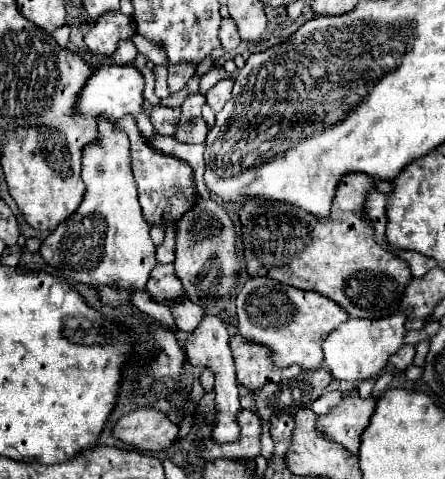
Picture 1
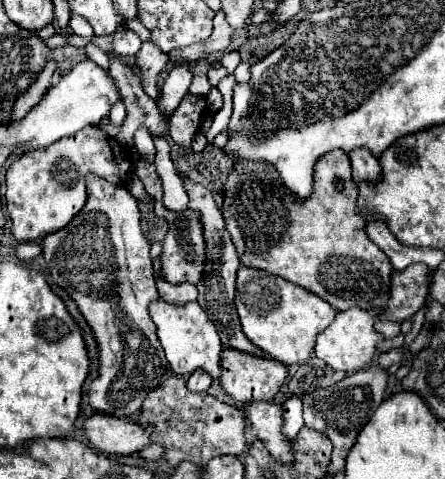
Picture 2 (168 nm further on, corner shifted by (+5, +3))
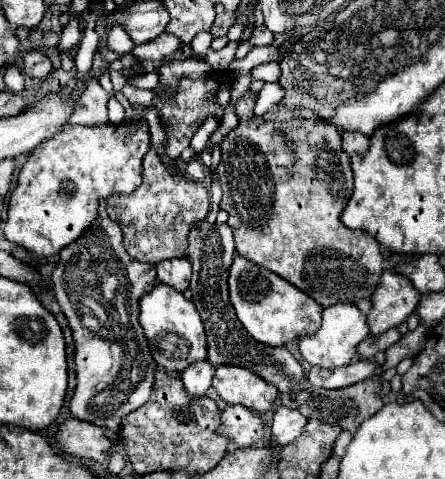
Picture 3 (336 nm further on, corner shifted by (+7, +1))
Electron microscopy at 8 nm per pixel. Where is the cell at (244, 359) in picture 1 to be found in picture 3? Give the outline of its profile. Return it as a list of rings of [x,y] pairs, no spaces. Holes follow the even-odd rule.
[[[216,366],[212,388],[226,404],[242,404],[256,414],[266,414],[274,408],[278,390],[266,384],[260,376],[240,366]]]

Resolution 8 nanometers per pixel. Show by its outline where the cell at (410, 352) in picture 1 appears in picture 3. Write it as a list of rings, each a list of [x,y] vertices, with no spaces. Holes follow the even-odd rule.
[[[392,328],[380,336],[368,336],[364,342],[360,342],[360,346],[356,346],[356,352],[364,360],[372,360],[376,352],[384,352],[388,346],[392,346],[398,340],[400,340],[400,332]]]

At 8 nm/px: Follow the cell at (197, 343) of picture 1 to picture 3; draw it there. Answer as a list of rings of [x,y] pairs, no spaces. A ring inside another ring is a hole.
[[[156,284],[140,300],[140,326],[152,346],[152,358],[170,374],[182,374],[194,360],[206,360],[206,334],[196,306],[168,284]]]

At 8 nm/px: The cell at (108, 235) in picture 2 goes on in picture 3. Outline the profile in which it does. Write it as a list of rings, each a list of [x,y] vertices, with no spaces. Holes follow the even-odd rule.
[[[100,200],[96,222],[70,246],[60,252],[60,262],[52,274],[52,292],[68,318],[74,338],[74,364],[76,364],[76,388],[70,400],[70,414],[78,420],[104,426],[118,432],[122,416],[146,404],[152,394],[156,362],[150,354],[148,342],[142,334],[138,314],[140,298],[156,284],[156,270],[152,264],[130,258],[122,244],[122,230],[118,222],[106,214],[106,200]]]

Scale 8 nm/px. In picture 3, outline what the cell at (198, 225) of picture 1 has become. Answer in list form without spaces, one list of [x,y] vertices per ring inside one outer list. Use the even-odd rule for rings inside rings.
[[[172,258],[172,260],[164,260],[156,266],[158,272],[158,280],[164,284],[170,284],[172,288],[176,288],[178,292],[184,292],[190,284],[190,276],[192,276],[192,266],[186,258]]]

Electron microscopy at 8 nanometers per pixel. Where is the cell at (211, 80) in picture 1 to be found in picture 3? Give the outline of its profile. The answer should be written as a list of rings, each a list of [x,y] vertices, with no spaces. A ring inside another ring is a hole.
[[[268,62],[268,64],[262,64],[262,66],[256,66],[250,76],[254,80],[266,80],[266,82],[278,82],[282,70],[280,70],[280,64],[278,62]]]

